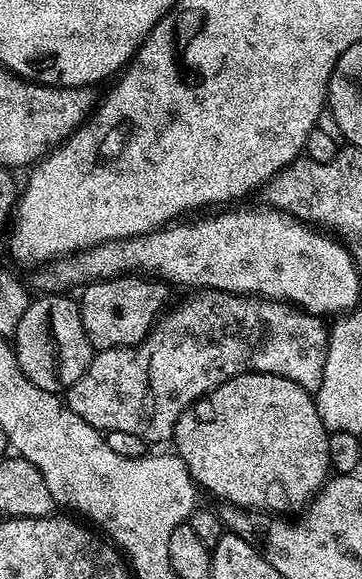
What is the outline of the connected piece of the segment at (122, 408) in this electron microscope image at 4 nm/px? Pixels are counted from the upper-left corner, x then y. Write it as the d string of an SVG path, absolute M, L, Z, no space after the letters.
M196 290L185 296L188 297L186 297L176 309L173 307L167 314L161 315L160 319L156 321L152 331L149 332L147 338L140 341L140 343L126 348L105 348L97 351L95 355L93 355L86 374L82 374L82 378L78 378L78 382L74 382L66 393L68 408L74 410L74 414L78 414L78 418L82 418L82 422L99 428L100 431L105 434L113 432L114 430L127 430L128 433L138 434L143 440L156 445L162 443L163 440L165 440L165 442L171 441L172 432L176 428L178 418L187 408L192 406L195 400L200 399L201 396L208 395L208 393L215 390L217 386L226 383L226 381L235 376L241 376L247 372L265 372L266 374L281 376L290 382L298 382L298 386L302 386L313 394L319 390L320 383L322 382L323 366L326 364L330 331L329 325L325 323L321 317L311 316L310 313L305 312L302 308L285 304L278 300L265 300L255 296L236 296L233 292Z

